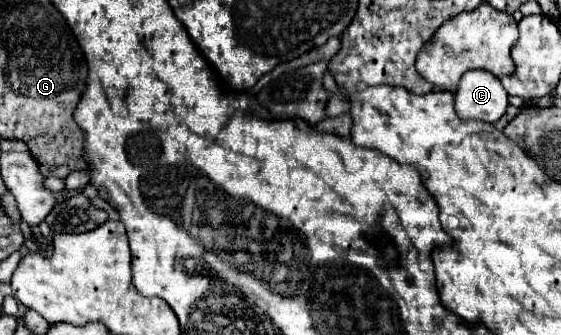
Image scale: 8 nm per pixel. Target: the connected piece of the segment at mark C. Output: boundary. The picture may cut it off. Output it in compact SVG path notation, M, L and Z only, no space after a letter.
M472 70L462 76L456 92L456 114L464 120L498 122L506 112L508 94L502 82L486 70Z

